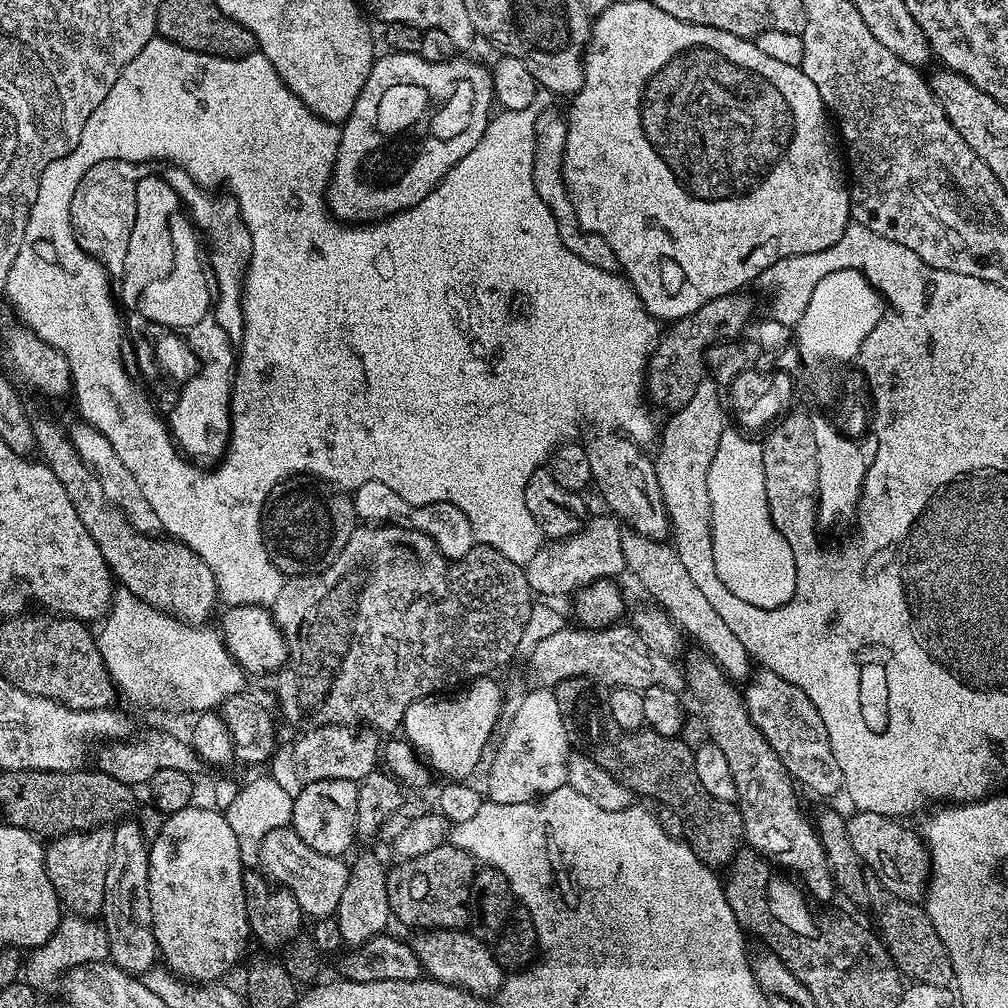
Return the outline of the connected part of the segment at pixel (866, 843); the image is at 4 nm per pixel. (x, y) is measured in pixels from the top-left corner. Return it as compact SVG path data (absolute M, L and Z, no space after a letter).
M853 811L847 817L850 843L865 869L873 872L894 894L903 900L920 902L925 899L932 874L932 857L928 855L928 845L916 836L895 816L883 816L873 812Z

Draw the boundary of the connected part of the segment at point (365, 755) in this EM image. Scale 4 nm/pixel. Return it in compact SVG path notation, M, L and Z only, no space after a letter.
M327 724L321 728L305 731L300 741L292 744L294 762L304 782L346 778L357 782L377 771L382 756L382 740L375 731L353 730L346 724Z

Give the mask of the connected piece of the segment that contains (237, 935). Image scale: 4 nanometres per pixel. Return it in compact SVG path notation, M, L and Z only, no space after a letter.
M189 806L171 813L167 817L165 825L162 826L162 832L158 835L156 841L150 844L148 850L148 881L150 882L150 906L154 914L154 938L159 955L162 957L166 967L175 972L181 980L189 982L216 982L224 976L240 960L240 955L244 952L248 940L250 944L250 933L248 931L248 915L246 914L246 894L244 893L244 873L245 864L240 860L238 841L234 836L230 826L227 825L227 818L223 811L215 807L196 808Z

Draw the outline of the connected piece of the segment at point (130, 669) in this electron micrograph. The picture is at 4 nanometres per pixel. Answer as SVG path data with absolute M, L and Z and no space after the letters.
M117 585L113 589L111 609L100 626L100 632L98 628L96 636L96 649L102 654L102 662L119 695L123 699L125 696L132 704L141 704L144 708L211 711L223 705L227 697L241 695L247 689L248 674L229 653L217 629L214 631L208 629L208 626L192 625L180 617L163 612L140 599L124 585Z

